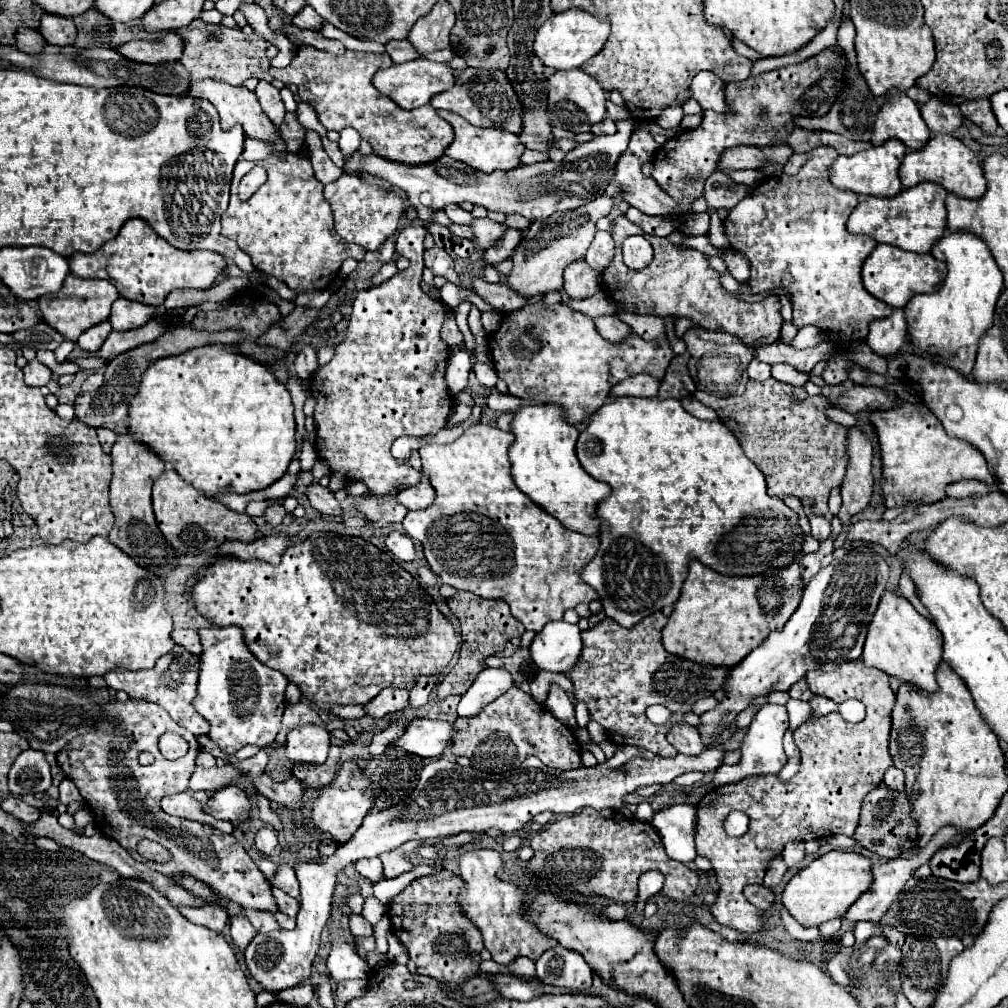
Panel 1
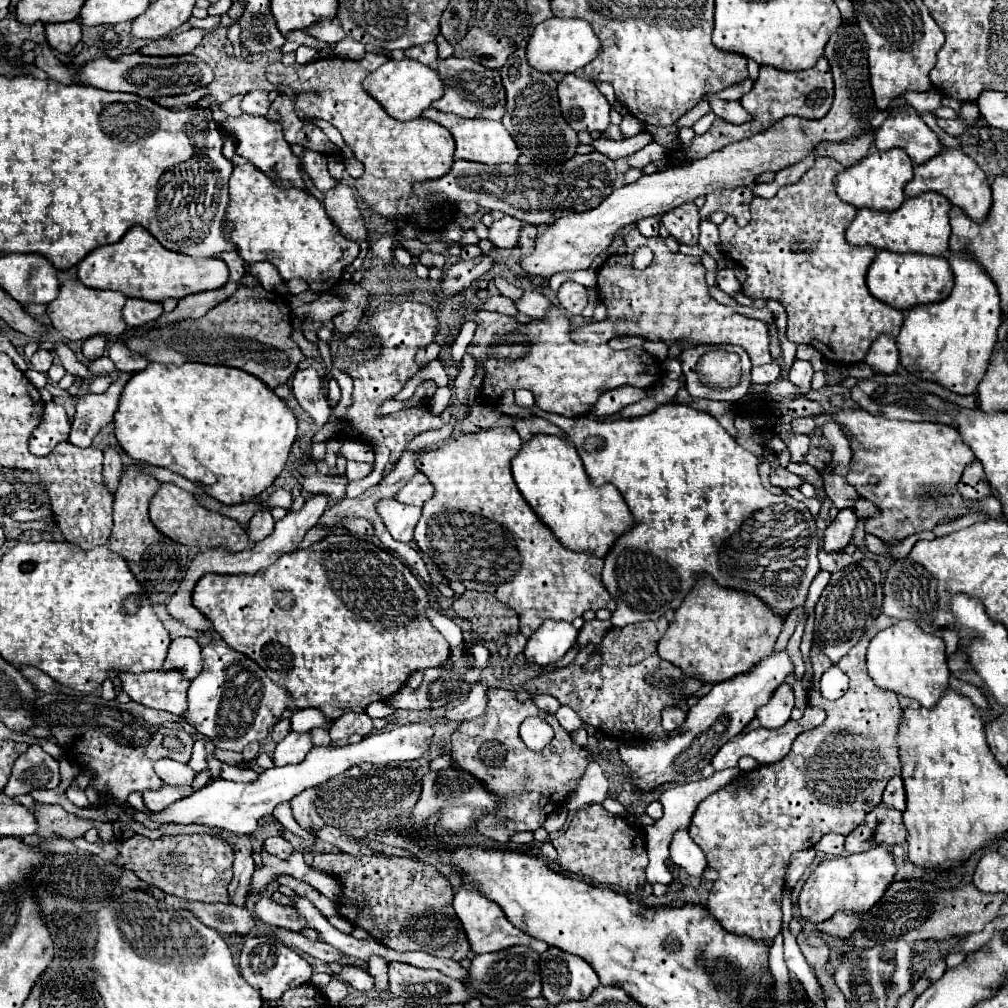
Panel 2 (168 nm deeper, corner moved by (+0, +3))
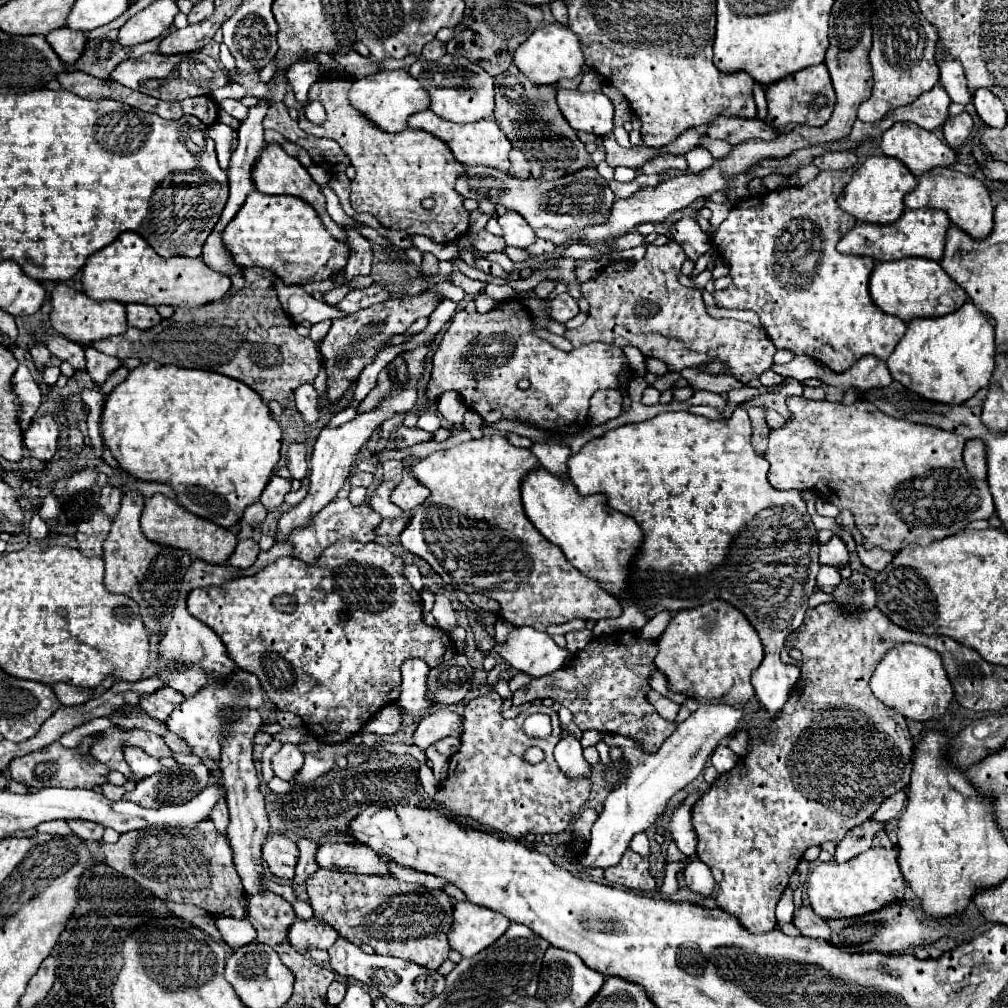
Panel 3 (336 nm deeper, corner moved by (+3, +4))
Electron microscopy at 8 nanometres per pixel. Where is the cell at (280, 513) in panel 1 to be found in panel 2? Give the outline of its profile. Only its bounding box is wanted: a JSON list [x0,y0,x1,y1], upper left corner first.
[246,510,274,548]

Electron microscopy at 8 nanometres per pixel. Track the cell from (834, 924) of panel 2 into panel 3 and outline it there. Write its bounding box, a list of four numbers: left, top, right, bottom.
[793,907,831,941]

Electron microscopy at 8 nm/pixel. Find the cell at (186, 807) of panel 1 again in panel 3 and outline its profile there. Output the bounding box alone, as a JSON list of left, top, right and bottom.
[123,765,209,807]

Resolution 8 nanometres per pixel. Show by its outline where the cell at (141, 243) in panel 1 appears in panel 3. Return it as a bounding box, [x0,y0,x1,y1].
[83,233,231,307]

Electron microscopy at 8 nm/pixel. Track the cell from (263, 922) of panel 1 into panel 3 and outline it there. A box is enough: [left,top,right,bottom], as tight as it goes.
[327,937,445,1007]

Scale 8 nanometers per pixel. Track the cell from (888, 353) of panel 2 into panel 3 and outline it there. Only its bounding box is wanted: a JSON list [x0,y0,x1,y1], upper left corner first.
[825,355,893,391]

